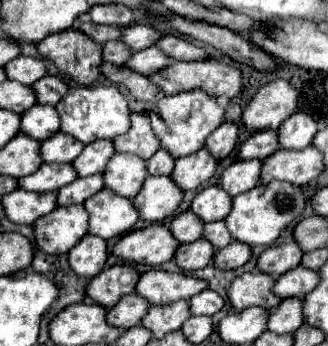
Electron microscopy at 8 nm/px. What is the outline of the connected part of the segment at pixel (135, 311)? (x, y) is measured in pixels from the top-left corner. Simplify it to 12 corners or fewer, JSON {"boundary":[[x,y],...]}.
{"boundary":[[132,292],[108,310],[108,324],[128,330],[150,302]]}

